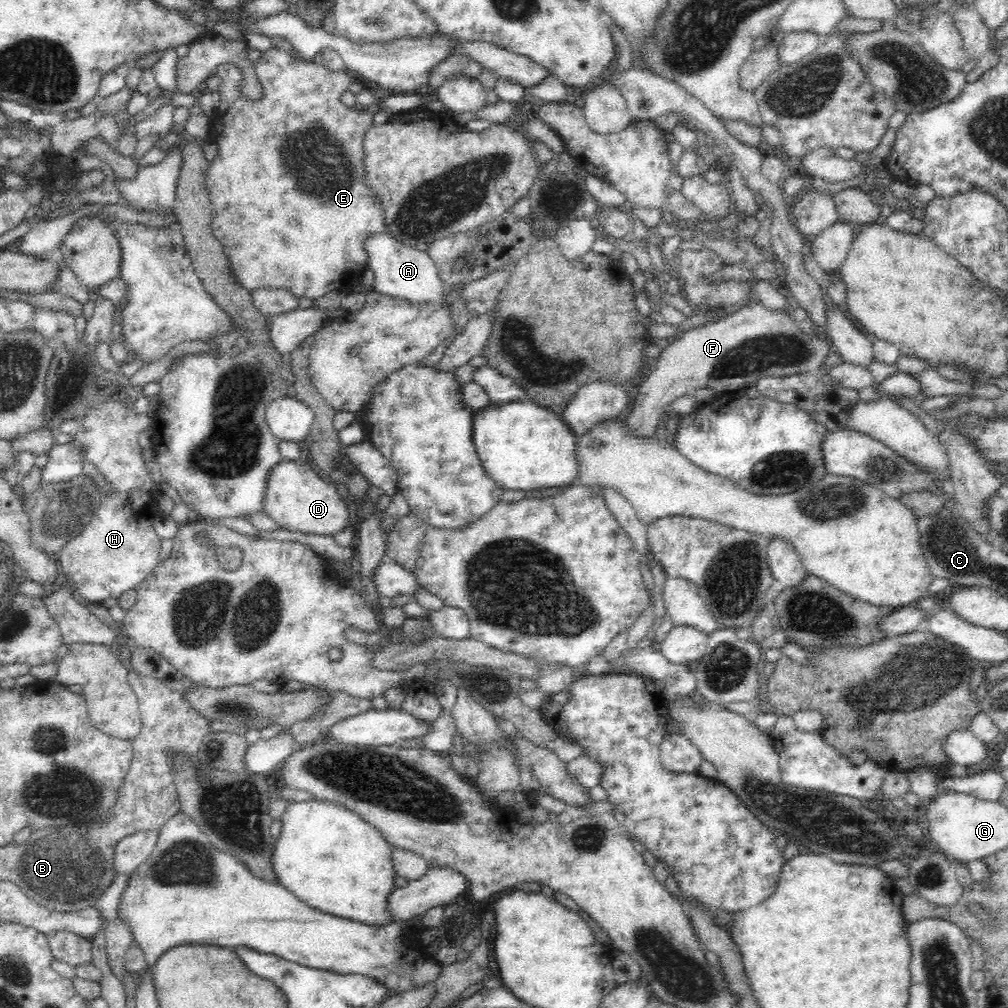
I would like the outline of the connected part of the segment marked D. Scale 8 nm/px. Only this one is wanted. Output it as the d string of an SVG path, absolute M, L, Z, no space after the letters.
M308 459L298 462L281 460L270 468L266 476L262 510L272 518L278 528L311 535L333 536L348 524L350 516L344 503L344 494L315 470Z

